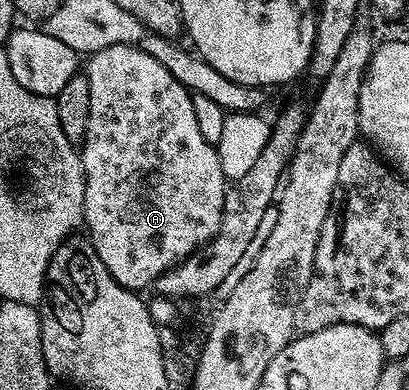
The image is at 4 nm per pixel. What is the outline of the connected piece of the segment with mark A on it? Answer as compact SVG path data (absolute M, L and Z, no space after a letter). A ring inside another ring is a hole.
M140 46L112 47L103 49L98 55L92 56L88 60L89 70L87 76L91 89L91 121L87 128L87 135L80 152L81 163L85 167L85 222L84 226L89 227L88 238L92 239L103 265L115 277L119 285L123 285L129 291L138 293L144 292L144 287L152 288L157 280L162 279L172 267L177 267L187 258L194 255L201 247L205 247L217 236L219 229L223 225L223 209L225 208L225 193L227 190L227 180L223 173L221 158L216 146L207 143L203 137L202 130L199 129L198 118L193 104L193 95L155 57L151 57Z

